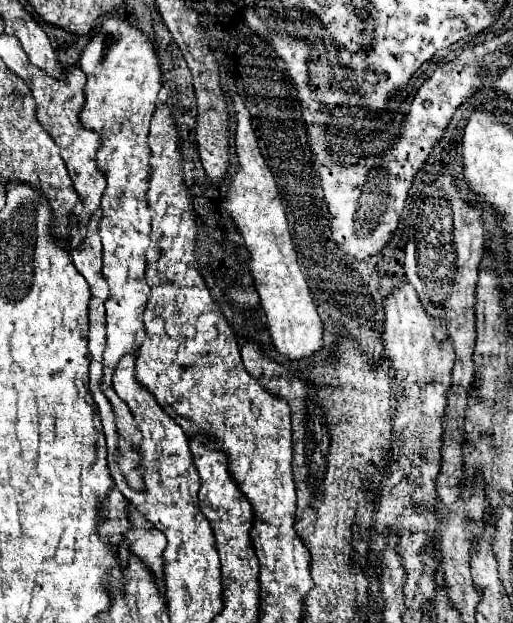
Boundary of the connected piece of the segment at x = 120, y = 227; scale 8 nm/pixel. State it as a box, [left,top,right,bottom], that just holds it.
[80,17,162,389]

